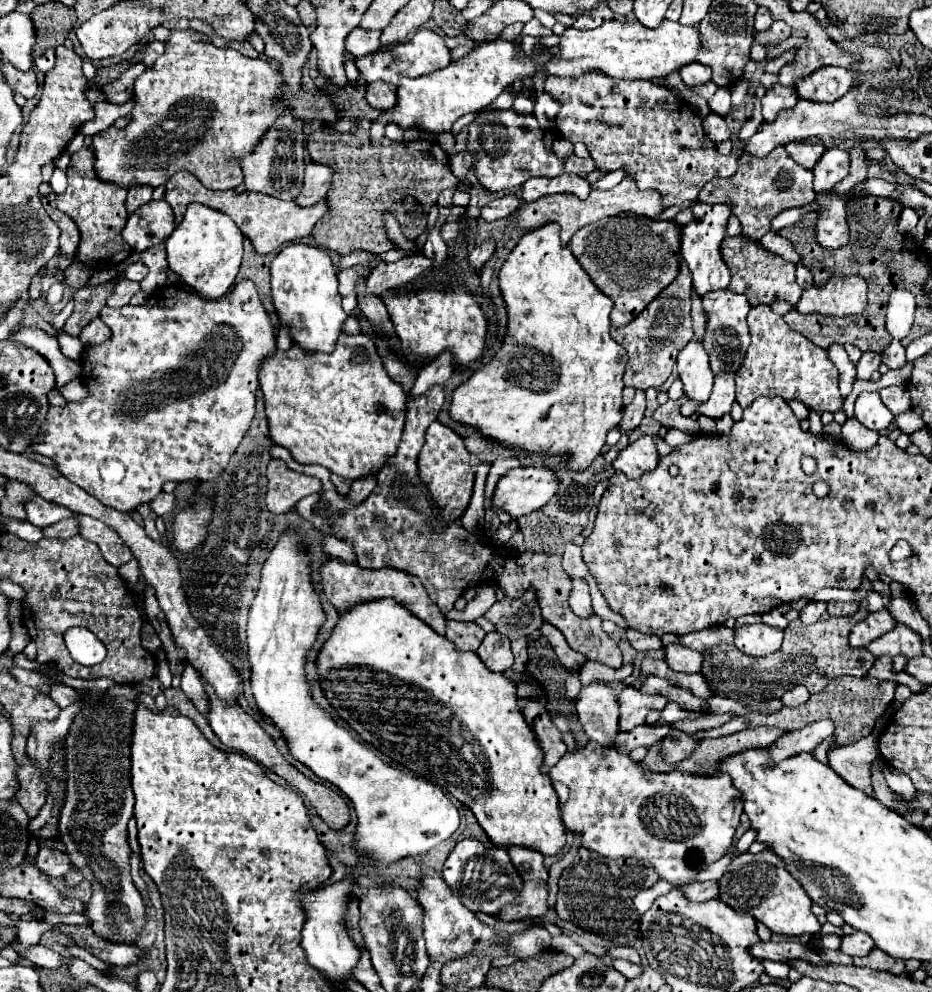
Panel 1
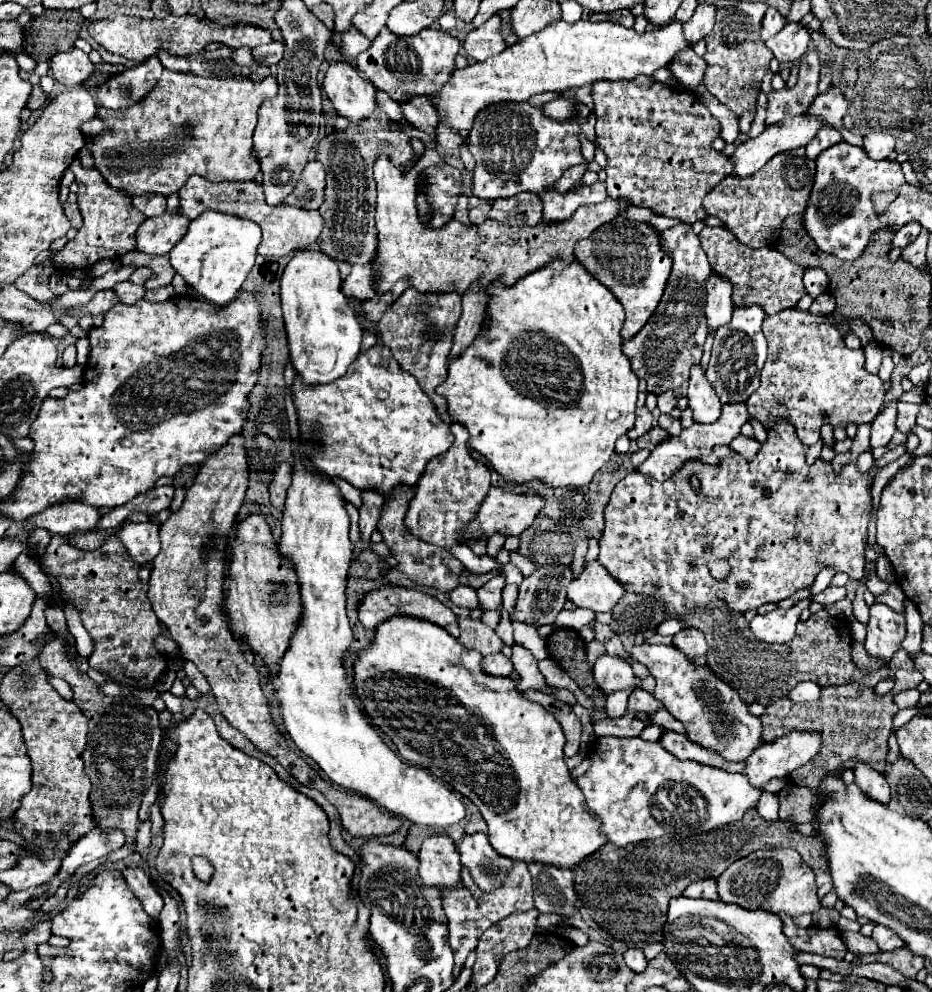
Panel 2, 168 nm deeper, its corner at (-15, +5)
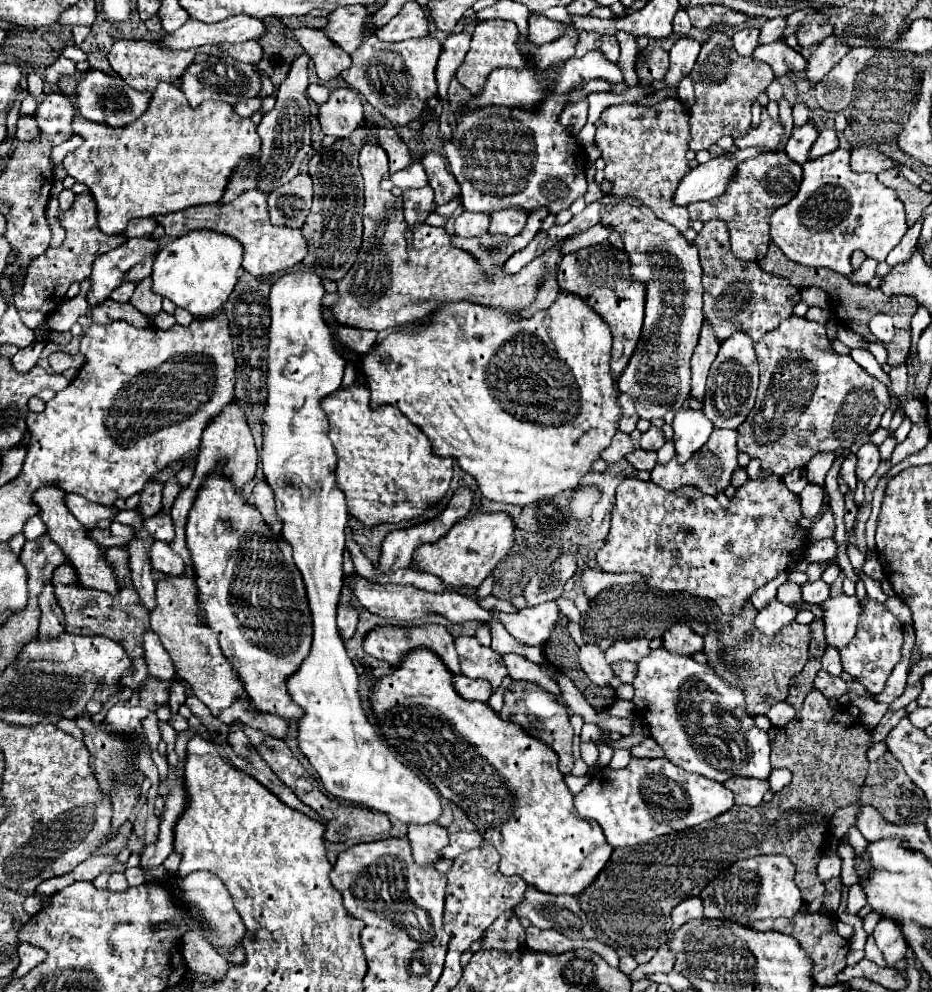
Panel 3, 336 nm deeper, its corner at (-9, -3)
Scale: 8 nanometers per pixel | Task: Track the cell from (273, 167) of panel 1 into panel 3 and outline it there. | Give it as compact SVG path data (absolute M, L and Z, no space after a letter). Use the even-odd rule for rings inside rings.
M303 51L297 55L291 63L287 79L277 87L275 95L275 107L263 115L261 123L257 125L257 133L261 137L261 177L259 177L259 191L275 191L281 185L289 183L293 177L297 177L301 161L311 151L311 125L309 125L309 97L307 97L307 67L309 67L309 55Z

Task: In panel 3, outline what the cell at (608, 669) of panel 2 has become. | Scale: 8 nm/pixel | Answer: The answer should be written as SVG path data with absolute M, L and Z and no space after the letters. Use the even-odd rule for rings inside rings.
M583 645L579 649L579 663L587 677L599 687L609 685L609 681L615 677L611 665L607 663L603 651L597 645Z

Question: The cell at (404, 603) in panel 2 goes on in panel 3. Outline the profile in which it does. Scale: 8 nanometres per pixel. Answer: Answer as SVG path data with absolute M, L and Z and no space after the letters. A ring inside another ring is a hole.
M383 625L383 627L375 627L365 635L363 647L369 655L373 655L381 661L387 661L389 665L397 665L399 659L415 647L429 647L431 651L435 651L443 659L443 663L447 665L447 669L451 673L455 673L455 675L459 673L459 659L457 659L457 651L455 651L455 645L453 645L453 637L449 635L449 631L443 625L421 625L421 627Z

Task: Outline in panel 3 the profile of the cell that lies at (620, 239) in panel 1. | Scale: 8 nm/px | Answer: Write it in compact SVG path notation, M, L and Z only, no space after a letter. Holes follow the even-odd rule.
M607 243L579 249L563 257L557 269L559 289L583 297L611 327L613 351L611 351L611 373L613 379L621 375L641 335L641 321L645 315L645 285L629 281L629 255L623 249L613 249Z

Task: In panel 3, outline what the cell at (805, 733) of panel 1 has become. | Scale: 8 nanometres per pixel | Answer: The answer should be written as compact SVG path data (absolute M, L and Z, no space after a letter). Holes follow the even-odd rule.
M731 777L725 781L725 787L735 793L737 805L749 805L755 807L763 801L763 795L767 793L767 781L757 781L755 777Z

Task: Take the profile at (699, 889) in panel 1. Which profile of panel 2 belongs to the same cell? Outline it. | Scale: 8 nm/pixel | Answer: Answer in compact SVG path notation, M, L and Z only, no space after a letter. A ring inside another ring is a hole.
M701 879L701 881L691 883L691 885L683 891L683 895L685 895L685 897L693 897L693 899L711 899L711 901L715 901L715 899L719 897L715 885L717 885L715 879Z

